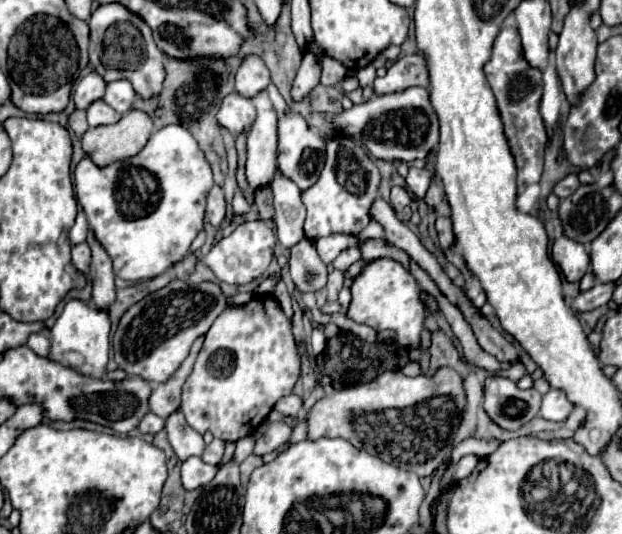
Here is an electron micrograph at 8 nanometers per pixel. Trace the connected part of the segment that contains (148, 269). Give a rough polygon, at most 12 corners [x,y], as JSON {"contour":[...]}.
{"contour":[[181,125],[75,167],[125,281],[189,255],[213,171]]}

